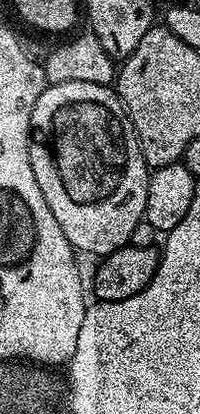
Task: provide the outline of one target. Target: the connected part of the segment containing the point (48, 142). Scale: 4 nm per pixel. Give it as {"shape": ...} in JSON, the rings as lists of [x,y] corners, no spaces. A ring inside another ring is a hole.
{"shape":[[[65,81],[44,87],[41,97],[37,97],[37,105],[31,114],[31,164],[33,165],[33,177],[37,177],[37,185],[41,185],[41,193],[49,205],[49,209],[53,209],[53,217],[57,217],[57,225],[61,225],[61,233],[65,233],[65,237],[76,252],[83,254],[84,251],[87,255],[102,257],[111,255],[117,249],[130,244],[137,225],[144,222],[145,219],[145,197],[147,196],[149,168],[146,161],[143,160],[135,130],[127,115],[123,100],[110,86],[90,83],[89,81]]]}

